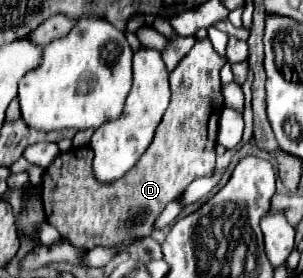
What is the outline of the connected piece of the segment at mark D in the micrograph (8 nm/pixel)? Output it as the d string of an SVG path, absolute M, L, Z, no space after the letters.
M197 40L191 52L169 74L171 102L155 130L151 146L141 160L113 184L101 184L93 176L93 150L89 146L61 152L45 170L41 198L47 222L73 246L115 246L145 238L153 232L157 214L201 176L215 174L217 120L223 110L219 70L225 58L217 56L211 42Z

